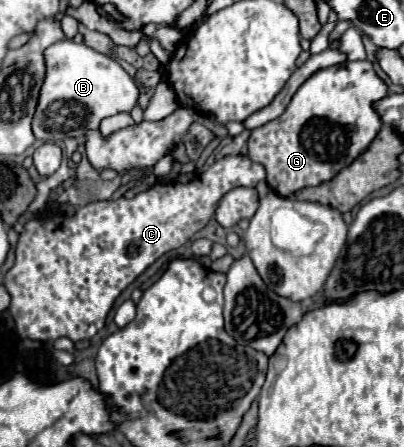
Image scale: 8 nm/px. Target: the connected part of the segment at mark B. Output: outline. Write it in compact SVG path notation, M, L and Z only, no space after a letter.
M70 39L46 49L46 79L34 113L34 135L40 141L86 141L86 133L100 127L100 121L118 113L130 113L140 99L140 87L128 71L110 55Z

